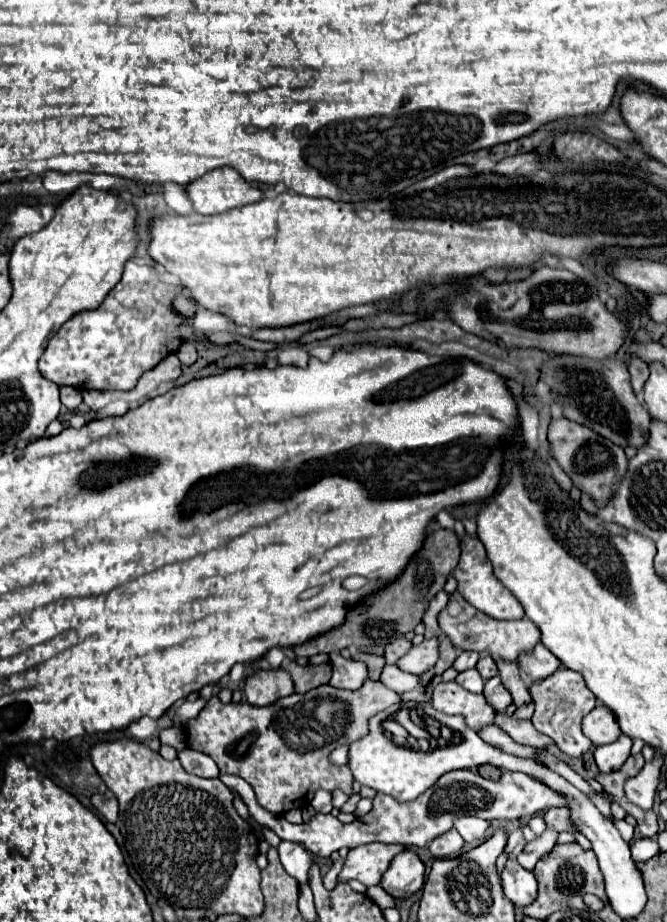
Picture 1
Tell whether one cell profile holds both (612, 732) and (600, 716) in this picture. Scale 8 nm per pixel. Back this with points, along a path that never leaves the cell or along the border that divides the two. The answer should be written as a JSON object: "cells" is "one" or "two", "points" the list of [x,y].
{"cells":"one","points":[[606,721]]}

